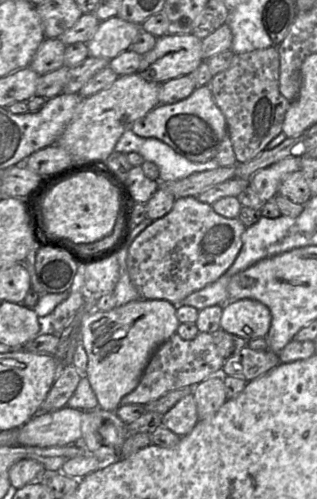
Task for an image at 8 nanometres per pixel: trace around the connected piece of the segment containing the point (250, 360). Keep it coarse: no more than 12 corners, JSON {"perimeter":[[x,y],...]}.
{"perimeter":[[245,346],[225,360],[221,374],[249,382],[279,363],[270,350]]}

